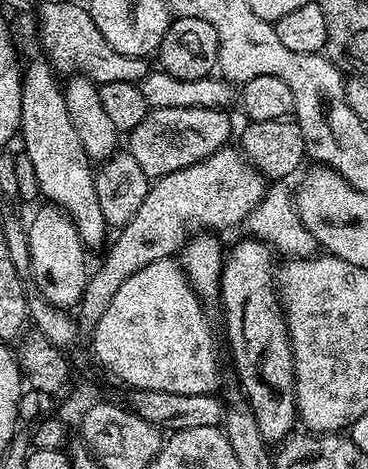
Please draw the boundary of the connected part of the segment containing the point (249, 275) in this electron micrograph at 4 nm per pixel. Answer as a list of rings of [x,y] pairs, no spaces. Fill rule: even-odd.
[[[251,236],[245,239],[227,251],[220,277],[219,305],[224,306],[224,330],[228,333],[232,366],[240,381],[238,389],[248,399],[254,420],[258,420],[262,440],[265,444],[275,444],[298,426],[292,345],[284,312],[280,309],[280,295],[276,293],[273,247]]]

